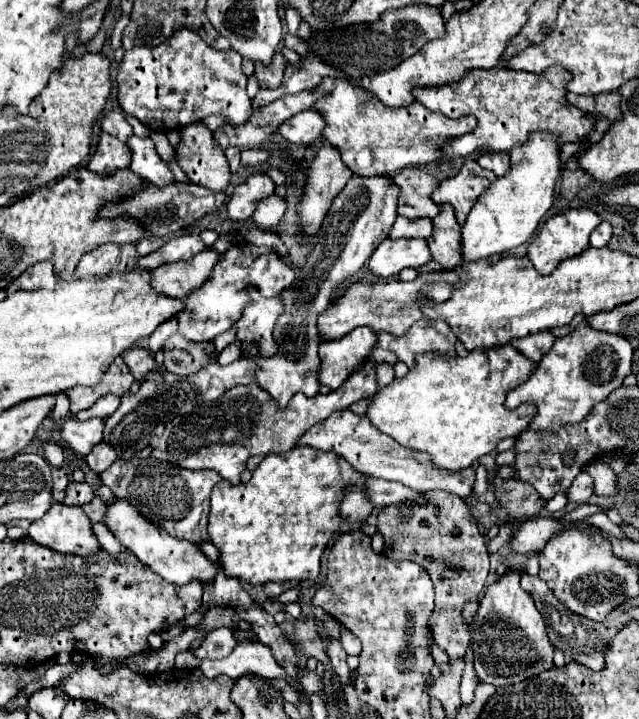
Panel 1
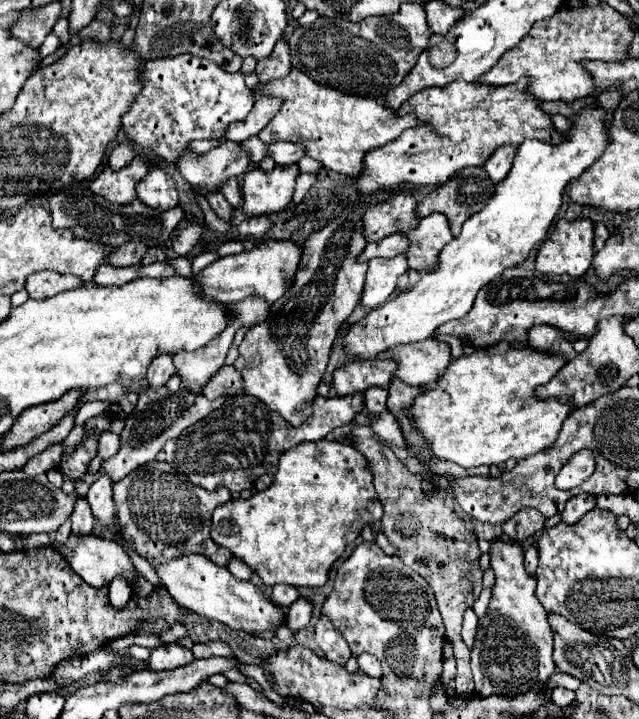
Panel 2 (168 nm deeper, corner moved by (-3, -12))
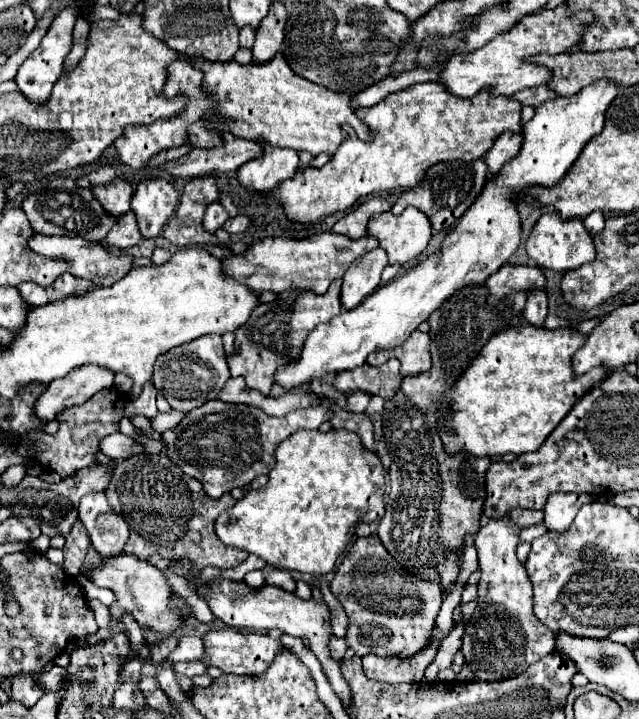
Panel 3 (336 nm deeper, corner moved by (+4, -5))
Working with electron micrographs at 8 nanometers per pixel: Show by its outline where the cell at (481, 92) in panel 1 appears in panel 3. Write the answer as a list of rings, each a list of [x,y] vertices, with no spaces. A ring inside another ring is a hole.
[[[438,81],[420,83],[404,91],[384,97],[374,107],[360,107],[356,115],[368,125],[372,141],[360,141],[352,129],[340,143],[332,159],[318,167],[300,167],[294,177],[284,181],[280,189],[268,193],[278,201],[284,215],[292,223],[316,223],[326,215],[342,213],[360,197],[390,189],[412,189],[424,179],[430,165],[440,161],[472,161],[488,153],[490,145],[504,131],[520,133],[522,105],[510,97],[494,97],[480,91],[472,99],[462,99],[444,89]]]

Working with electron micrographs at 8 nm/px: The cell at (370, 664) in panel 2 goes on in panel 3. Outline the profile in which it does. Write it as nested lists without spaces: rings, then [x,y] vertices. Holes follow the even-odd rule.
[[[428,643],[424,649],[414,653],[412,657],[362,657],[364,673],[368,679],[384,681],[384,683],[420,683],[424,669],[434,661],[440,645]]]

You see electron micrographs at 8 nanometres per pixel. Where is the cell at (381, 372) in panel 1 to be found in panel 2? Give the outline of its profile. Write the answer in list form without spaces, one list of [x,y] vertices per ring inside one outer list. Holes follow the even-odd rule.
[[[369,388],[365,392],[365,406],[371,414],[381,414],[387,408],[387,390],[385,388]]]

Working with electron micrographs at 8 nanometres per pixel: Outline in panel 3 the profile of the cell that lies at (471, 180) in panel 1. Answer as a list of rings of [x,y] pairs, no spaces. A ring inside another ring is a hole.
[[[476,159],[476,161],[470,161],[470,163],[464,163],[464,161],[436,163],[426,171],[420,185],[416,185],[416,187],[412,187],[412,189],[408,189],[400,195],[400,199],[394,203],[394,207],[390,211],[402,213],[402,209],[412,205],[430,219],[430,225],[432,225],[434,231],[446,231],[476,201],[476,197],[480,195],[484,183],[486,183],[486,177],[488,177],[488,167],[486,167],[484,159]]]

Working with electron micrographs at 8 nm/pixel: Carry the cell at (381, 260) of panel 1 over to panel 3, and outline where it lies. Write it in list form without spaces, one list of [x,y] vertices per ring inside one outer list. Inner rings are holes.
[[[384,249],[368,251],[364,257],[352,261],[348,271],[342,277],[340,303],[342,309],[354,309],[368,295],[372,295],[380,287],[380,273],[388,265],[388,257]]]

